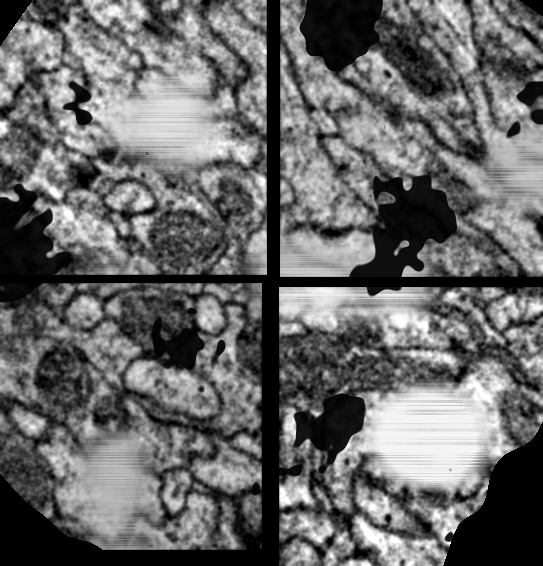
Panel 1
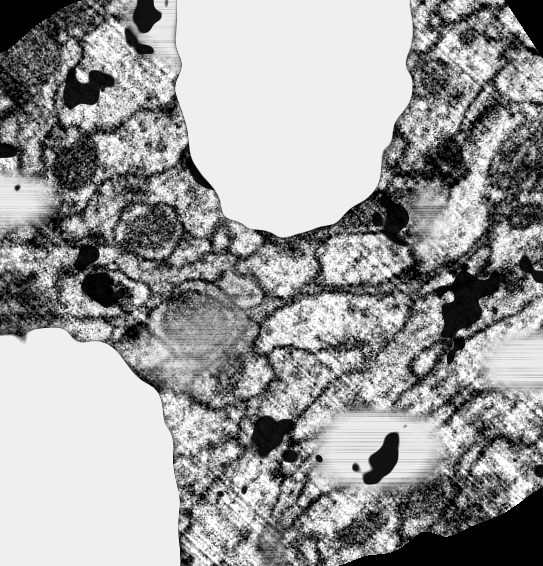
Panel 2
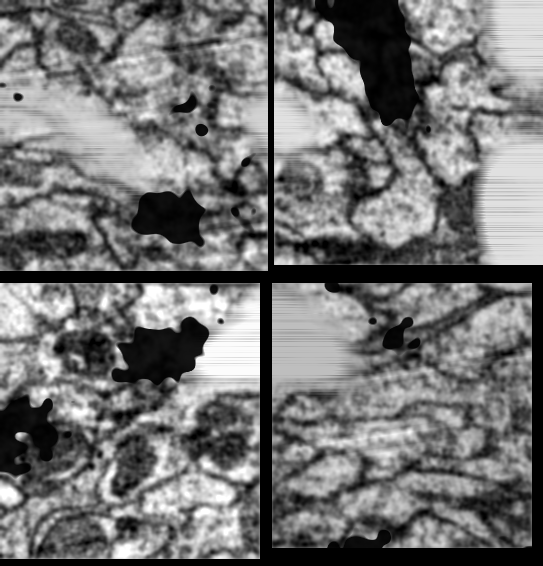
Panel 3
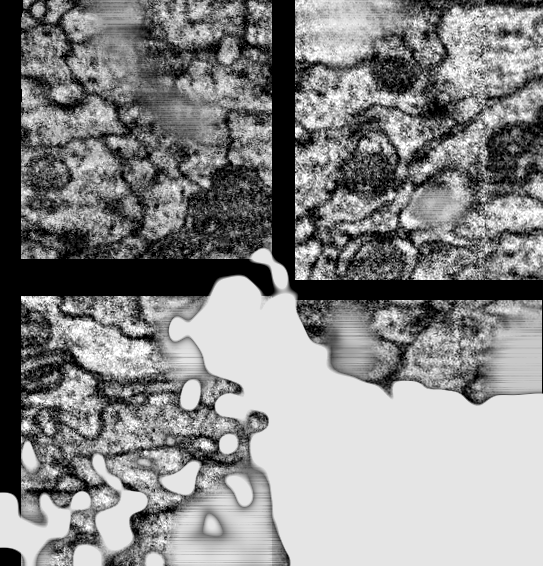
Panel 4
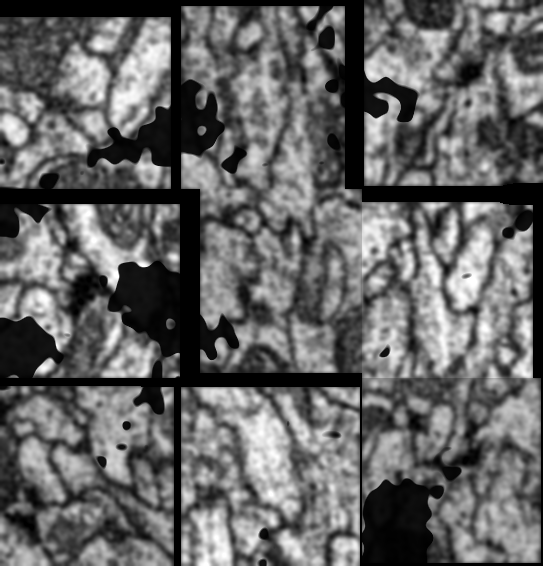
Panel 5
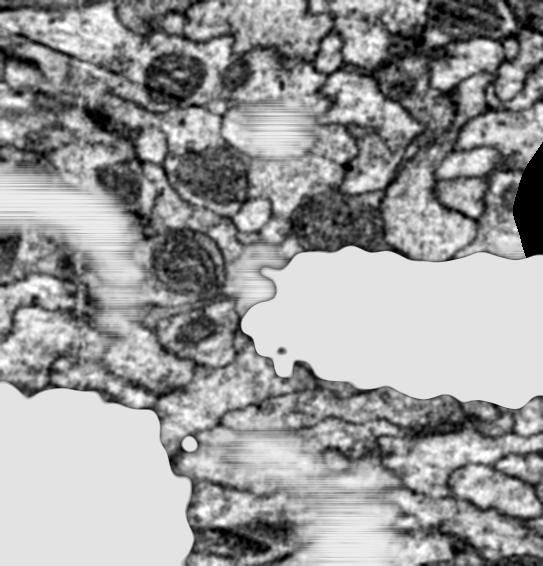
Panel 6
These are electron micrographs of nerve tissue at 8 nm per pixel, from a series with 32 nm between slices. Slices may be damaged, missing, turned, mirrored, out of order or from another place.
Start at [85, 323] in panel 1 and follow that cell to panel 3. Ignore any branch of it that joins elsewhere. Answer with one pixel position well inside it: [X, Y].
[108, 424]

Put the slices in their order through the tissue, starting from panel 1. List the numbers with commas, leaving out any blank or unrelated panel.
1, 6, 5, 3, 2, 4

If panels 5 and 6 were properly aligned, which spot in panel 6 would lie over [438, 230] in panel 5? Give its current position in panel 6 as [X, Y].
[525, 461]

